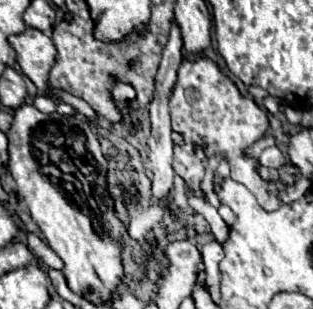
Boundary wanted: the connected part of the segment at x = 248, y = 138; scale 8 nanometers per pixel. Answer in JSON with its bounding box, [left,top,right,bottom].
[170,56,280,210]

